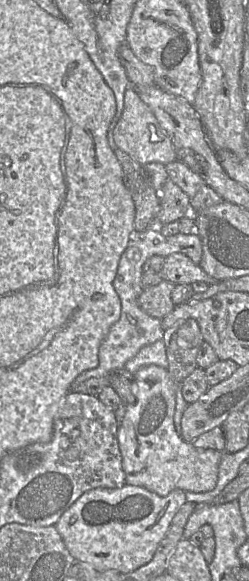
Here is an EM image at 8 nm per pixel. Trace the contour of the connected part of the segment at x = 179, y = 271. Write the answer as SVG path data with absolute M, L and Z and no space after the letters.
M174 253L165 258L160 275L163 280L174 284L192 284L200 281L212 285L219 282L210 277L199 264L195 264L188 256L181 253Z

